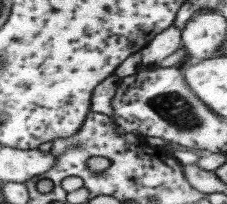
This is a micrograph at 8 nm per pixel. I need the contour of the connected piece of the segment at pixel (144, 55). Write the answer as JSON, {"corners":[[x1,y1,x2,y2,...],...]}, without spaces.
{"corners":[[170,24,154,37,146,47,140,49,141,65,156,65,169,55,172,55,181,45,180,32,174,24]]}

